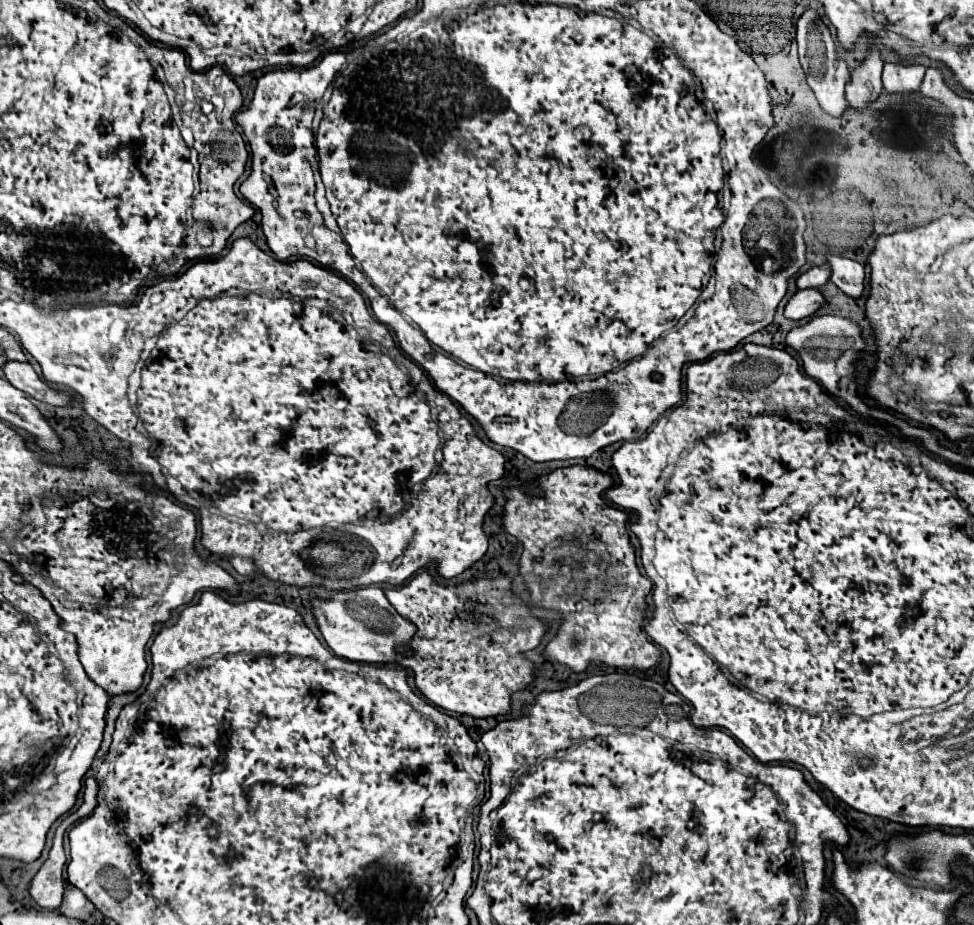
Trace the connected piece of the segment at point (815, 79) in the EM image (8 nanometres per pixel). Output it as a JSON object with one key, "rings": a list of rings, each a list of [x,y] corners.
{"rings":[[[806,11],[798,19],[796,41],[798,41],[800,65],[804,69],[806,81],[810,85],[810,89],[814,91],[820,107],[832,117],[842,117],[848,111],[848,107],[850,107],[848,101],[846,101],[846,95],[844,95],[844,87],[850,81],[850,71],[848,71],[844,59],[838,57],[836,45],[834,45],[834,39],[832,39],[828,27],[824,25],[824,21],[818,19],[818,15],[814,11]]]}

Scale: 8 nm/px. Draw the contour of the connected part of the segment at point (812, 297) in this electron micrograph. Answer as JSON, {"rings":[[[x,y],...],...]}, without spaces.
{"rings":[[[802,289],[794,297],[790,297],[784,315],[792,321],[802,321],[806,317],[812,317],[824,303],[826,299],[818,289]]]}

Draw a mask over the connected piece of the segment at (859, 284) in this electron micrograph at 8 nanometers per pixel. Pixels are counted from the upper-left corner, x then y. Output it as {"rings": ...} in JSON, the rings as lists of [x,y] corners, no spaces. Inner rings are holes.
{"rings":[[[828,255],[828,263],[832,267],[830,281],[852,299],[860,299],[864,293],[864,277],[866,277],[864,265],[840,255]]]}

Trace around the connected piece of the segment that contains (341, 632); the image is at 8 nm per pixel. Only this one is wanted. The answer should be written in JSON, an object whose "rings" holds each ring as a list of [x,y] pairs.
{"rings":[[[356,587],[348,591],[338,591],[328,597],[310,593],[310,605],[316,625],[328,643],[328,647],[344,659],[358,663],[392,665],[400,659],[394,651],[398,645],[408,643],[416,633],[412,623],[408,623],[386,599],[380,587]]]}

